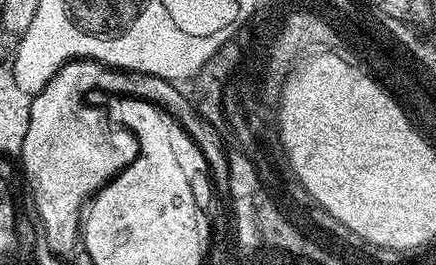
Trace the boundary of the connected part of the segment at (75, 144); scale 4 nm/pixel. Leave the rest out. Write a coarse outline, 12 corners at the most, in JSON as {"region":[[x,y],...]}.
{"region":[[71,59],[31,98],[24,183],[52,187],[66,241],[114,178],[82,95],[150,105],[164,75]]}

